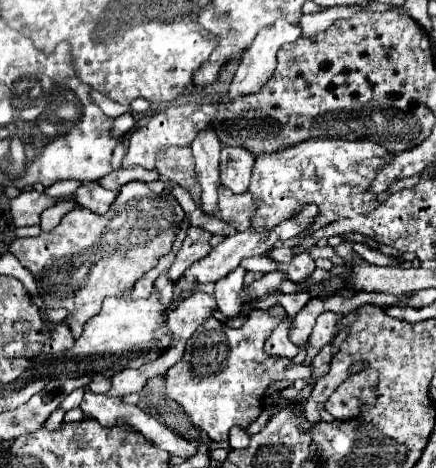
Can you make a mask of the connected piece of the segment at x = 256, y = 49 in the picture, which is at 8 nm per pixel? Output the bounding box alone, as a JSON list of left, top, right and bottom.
[228,20,302,96]

